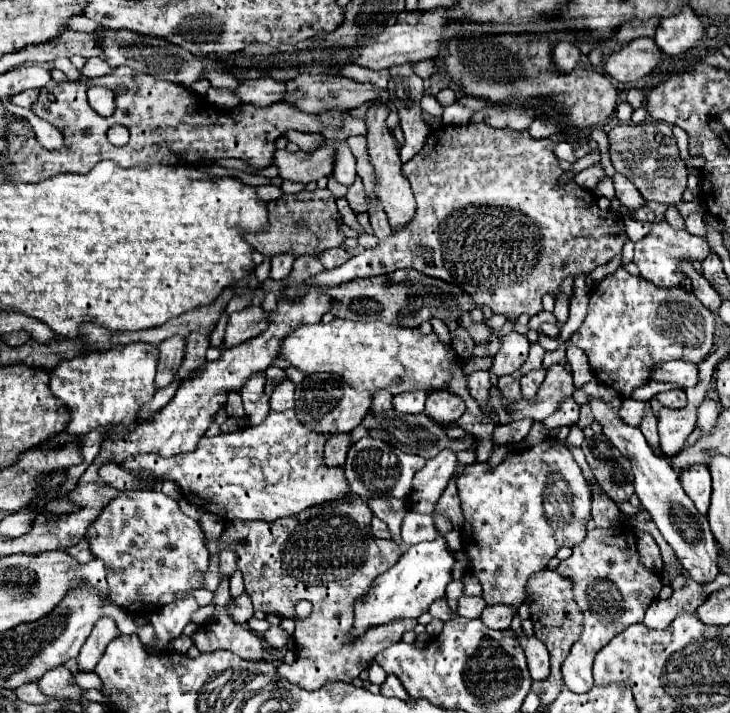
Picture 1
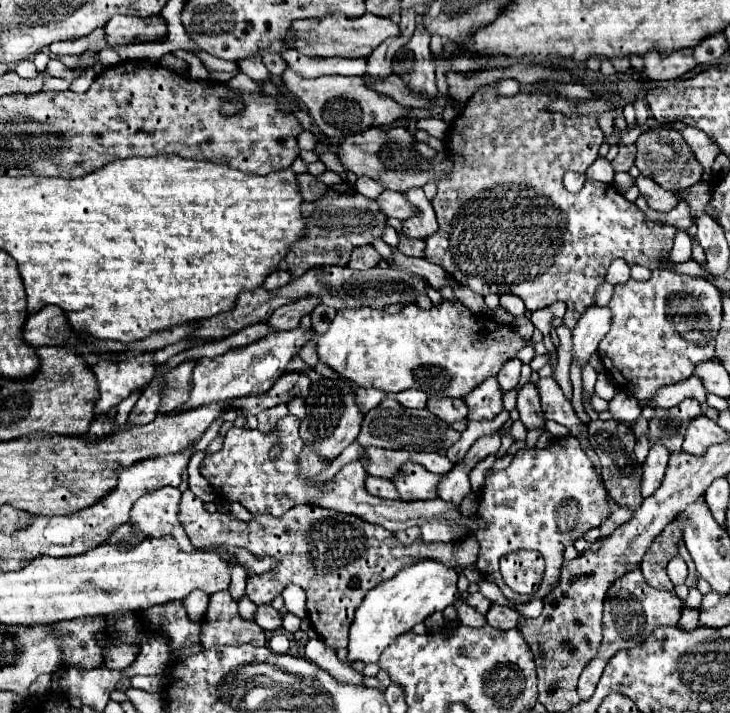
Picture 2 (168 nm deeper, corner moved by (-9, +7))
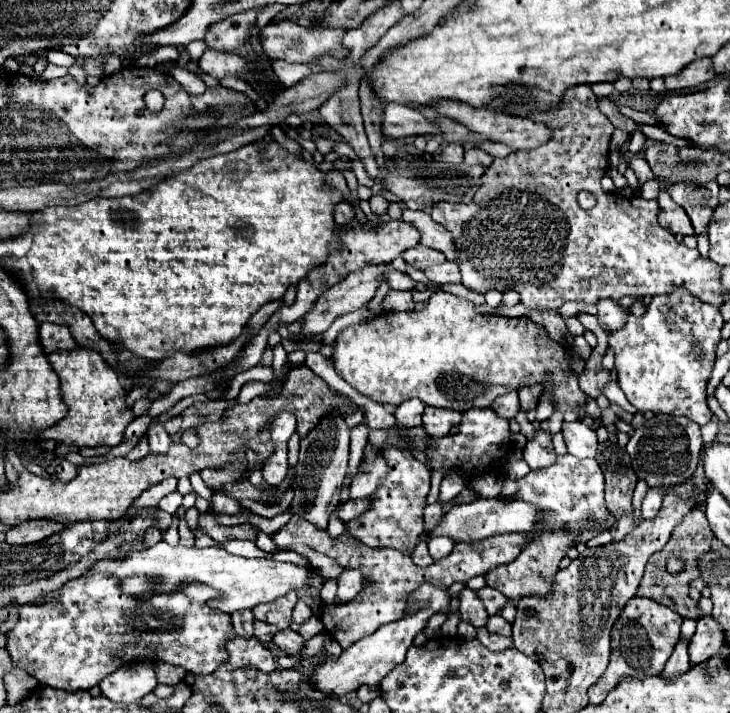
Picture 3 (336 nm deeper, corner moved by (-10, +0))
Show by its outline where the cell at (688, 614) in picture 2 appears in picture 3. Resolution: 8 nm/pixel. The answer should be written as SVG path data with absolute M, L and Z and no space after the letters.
M678 641L676 649L674 649L674 653L672 653L672 657L668 659L668 663L666 663L664 671L662 671L662 675L664 675L666 679L674 679L676 675L684 673L684 669L686 669L686 671L690 669L690 663L688 663L688 647L686 647L686 645L688 645L686 641Z

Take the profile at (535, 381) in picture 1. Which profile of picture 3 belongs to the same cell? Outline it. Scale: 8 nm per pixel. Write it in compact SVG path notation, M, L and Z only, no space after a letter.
M574 421L574 423L564 423L564 439L566 439L566 447L568 447L568 453L578 457L578 459L586 459L586 457L596 457L596 449L598 449L598 439L596 439L596 433L580 423L580 421Z

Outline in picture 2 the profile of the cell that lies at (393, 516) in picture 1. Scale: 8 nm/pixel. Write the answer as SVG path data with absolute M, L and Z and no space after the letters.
M369 476L365 484L367 484L367 490L373 496L379 496L379 498L399 498L399 492L397 492L397 488L395 488L395 484L391 480Z

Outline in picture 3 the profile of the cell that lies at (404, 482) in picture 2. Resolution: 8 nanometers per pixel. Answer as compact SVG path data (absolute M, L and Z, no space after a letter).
M386 447L382 451L382 457L388 465L388 475L378 483L376 493L370 495L370 509L360 517L348 521L346 529L354 539L368 547L390 547L398 549L400 553L412 555L424 527L422 511L426 507L426 495L430 491L430 471L404 449Z

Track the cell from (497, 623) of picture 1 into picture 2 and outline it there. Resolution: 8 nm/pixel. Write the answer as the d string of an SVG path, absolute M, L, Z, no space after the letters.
M491 604L489 612L487 612L487 622L491 626L497 626L499 630L517 628L517 624L519 624L519 612L513 610L513 608L509 608L509 606Z

